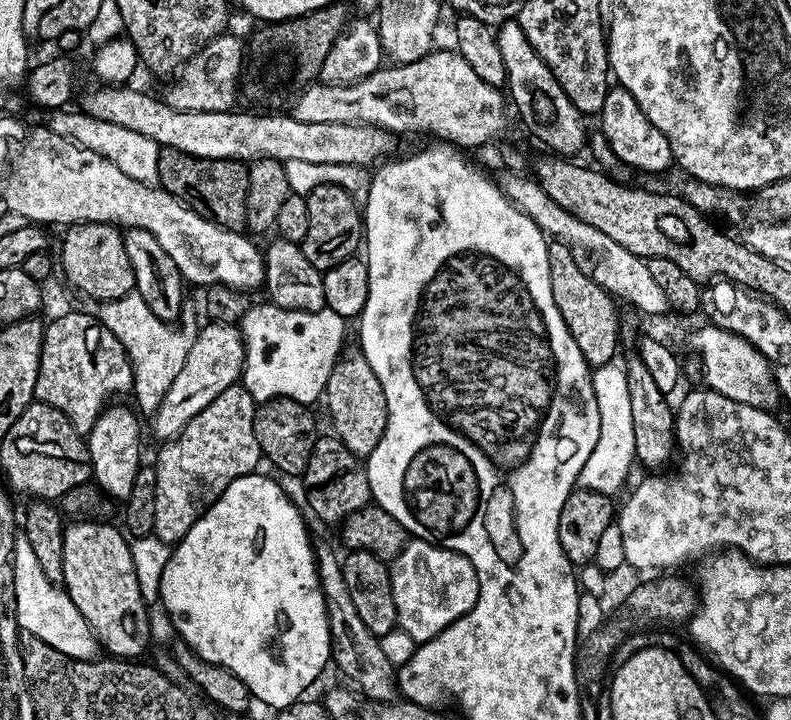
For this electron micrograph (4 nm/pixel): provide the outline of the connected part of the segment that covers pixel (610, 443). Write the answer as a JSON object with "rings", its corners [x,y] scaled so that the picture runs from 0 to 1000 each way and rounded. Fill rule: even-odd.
{"rings":[[[779,503],[752,513],[748,517],[748,535],[756,553],[759,601],[746,636],[741,636],[741,647],[736,647],[731,672],[741,681],[756,681],[761,686],[777,690],[779,682],[788,675],[799,644],[802,650],[804,639],[802,592],[796,586],[796,542],[791,536],[788,510]]]}

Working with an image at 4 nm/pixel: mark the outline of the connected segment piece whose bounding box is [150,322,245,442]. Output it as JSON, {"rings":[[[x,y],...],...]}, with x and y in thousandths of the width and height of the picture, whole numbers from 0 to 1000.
{"rings":[[[259,449],[259,456],[247,463],[240,486],[235,492],[235,503],[230,503],[230,514],[225,525],[215,533],[215,542],[205,553],[197,572],[191,574],[192,600],[202,614],[221,611],[236,589],[243,585],[281,542],[305,526],[308,515],[308,472],[303,457],[297,450]]]}

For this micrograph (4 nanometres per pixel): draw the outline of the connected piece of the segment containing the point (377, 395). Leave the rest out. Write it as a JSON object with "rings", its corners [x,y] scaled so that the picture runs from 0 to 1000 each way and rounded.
{"rings":[[[448,489],[429,496],[415,525],[410,546],[411,558],[422,592],[421,601],[449,633],[465,635],[487,601],[491,571],[483,533],[468,506],[463,503],[459,490]]]}

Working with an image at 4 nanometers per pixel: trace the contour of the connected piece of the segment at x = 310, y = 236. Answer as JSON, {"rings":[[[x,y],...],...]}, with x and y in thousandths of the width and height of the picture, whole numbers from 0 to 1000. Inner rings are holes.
{"rings":[[[426,256],[397,258],[387,274],[387,331],[379,338],[382,353],[387,353],[392,369],[407,381],[427,369],[427,364],[446,360],[456,349],[460,332],[460,303],[450,274],[432,264]]]}

